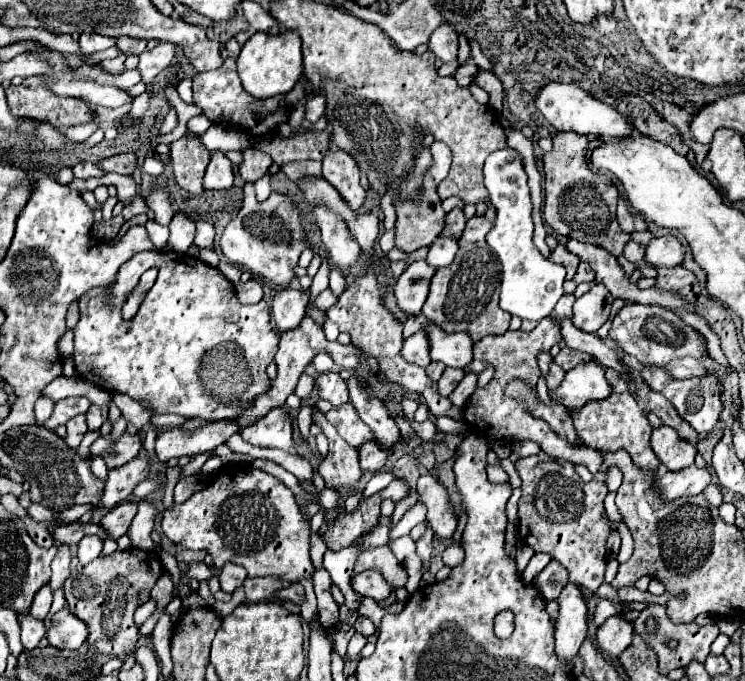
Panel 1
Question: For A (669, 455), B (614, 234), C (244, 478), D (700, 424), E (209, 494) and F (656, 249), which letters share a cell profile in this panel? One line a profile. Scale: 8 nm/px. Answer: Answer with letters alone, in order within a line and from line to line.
A
B
C E
D
F

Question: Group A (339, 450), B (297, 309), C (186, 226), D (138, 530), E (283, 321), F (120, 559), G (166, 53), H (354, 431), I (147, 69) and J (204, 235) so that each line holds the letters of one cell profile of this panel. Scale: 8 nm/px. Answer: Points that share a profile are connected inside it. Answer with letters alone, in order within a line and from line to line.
A
B E
C
D
F
G I
H
J

